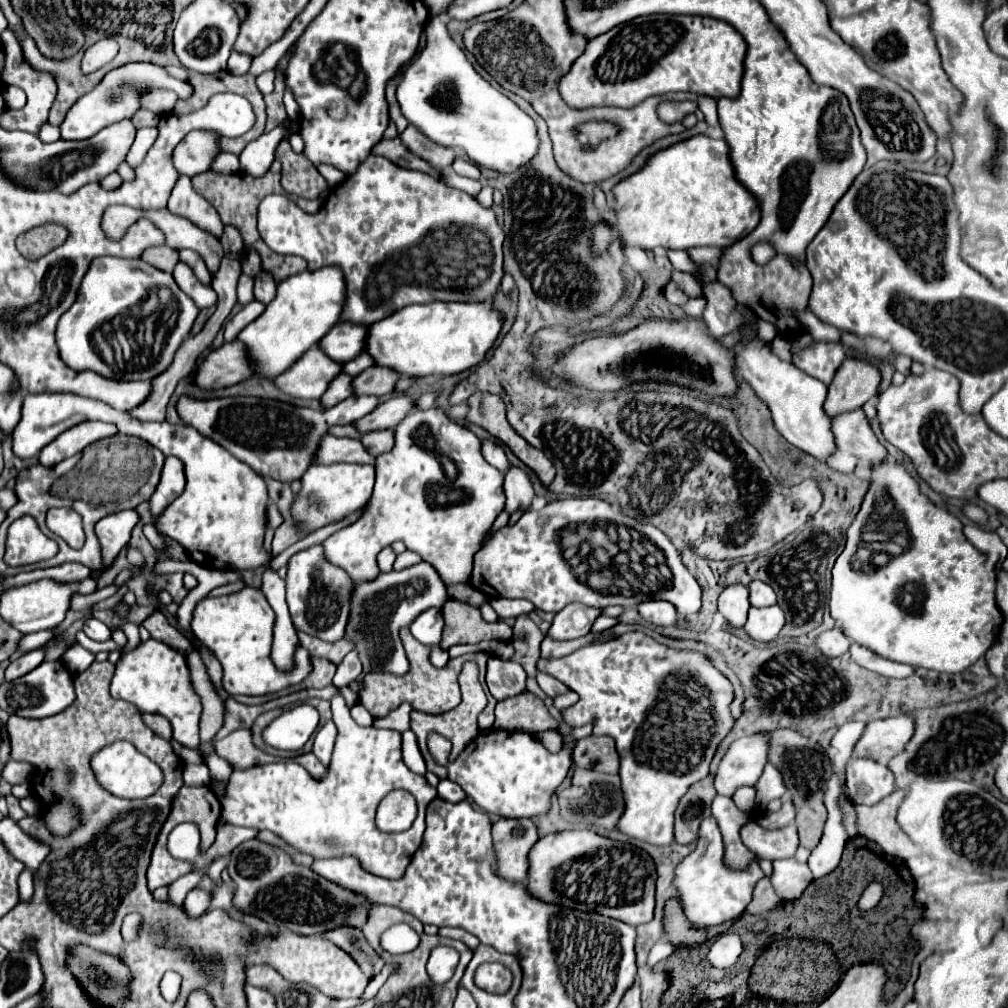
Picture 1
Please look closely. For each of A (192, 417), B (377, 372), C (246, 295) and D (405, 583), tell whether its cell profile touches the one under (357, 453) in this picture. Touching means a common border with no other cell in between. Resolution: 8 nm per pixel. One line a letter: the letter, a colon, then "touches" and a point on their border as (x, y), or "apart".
A: touches (319, 447)
B: apart
C: apart
D: apart

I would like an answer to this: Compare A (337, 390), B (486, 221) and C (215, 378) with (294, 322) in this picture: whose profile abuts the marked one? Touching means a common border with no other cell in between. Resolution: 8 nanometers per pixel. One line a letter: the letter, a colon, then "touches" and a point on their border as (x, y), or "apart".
A: apart
B: touches (344, 281)
C: touches (247, 351)

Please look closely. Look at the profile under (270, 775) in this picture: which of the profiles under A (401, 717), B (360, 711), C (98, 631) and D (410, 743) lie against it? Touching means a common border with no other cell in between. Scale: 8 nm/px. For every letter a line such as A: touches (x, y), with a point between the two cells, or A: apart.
A: touches (387, 728)
B: touches (357, 722)
C: apart
D: touches (404, 762)

